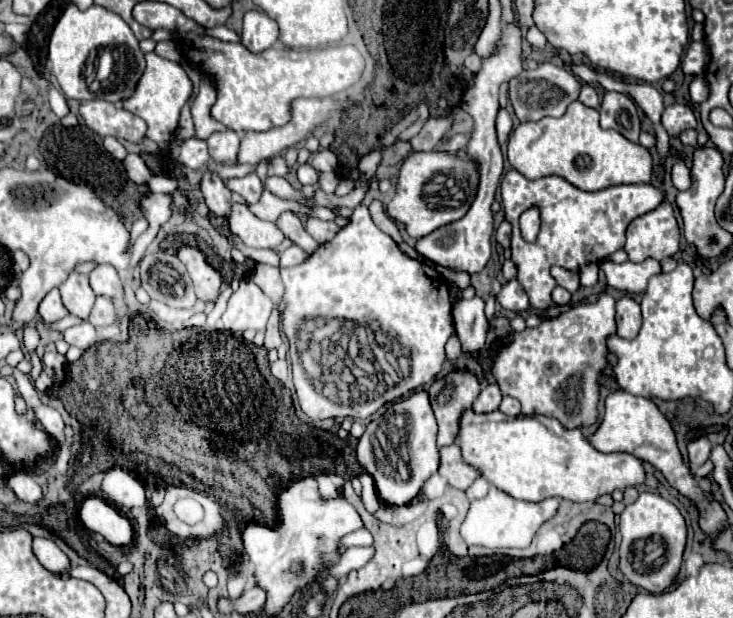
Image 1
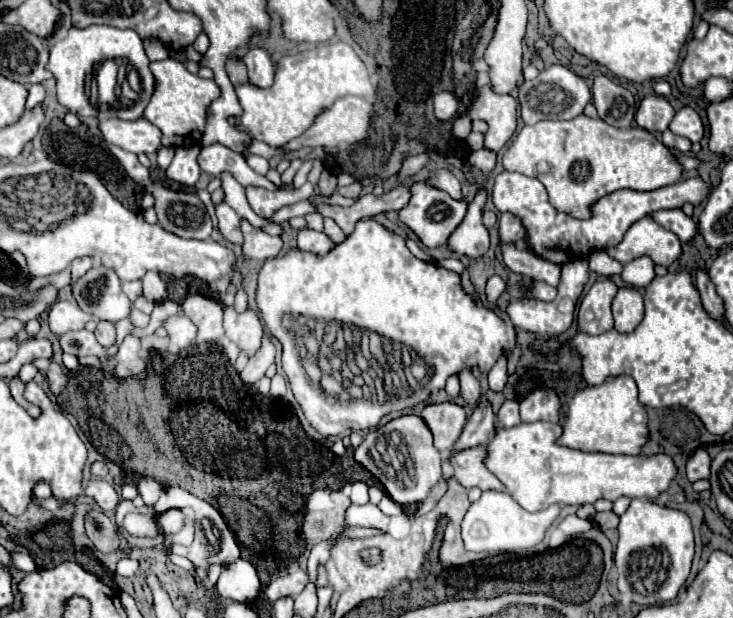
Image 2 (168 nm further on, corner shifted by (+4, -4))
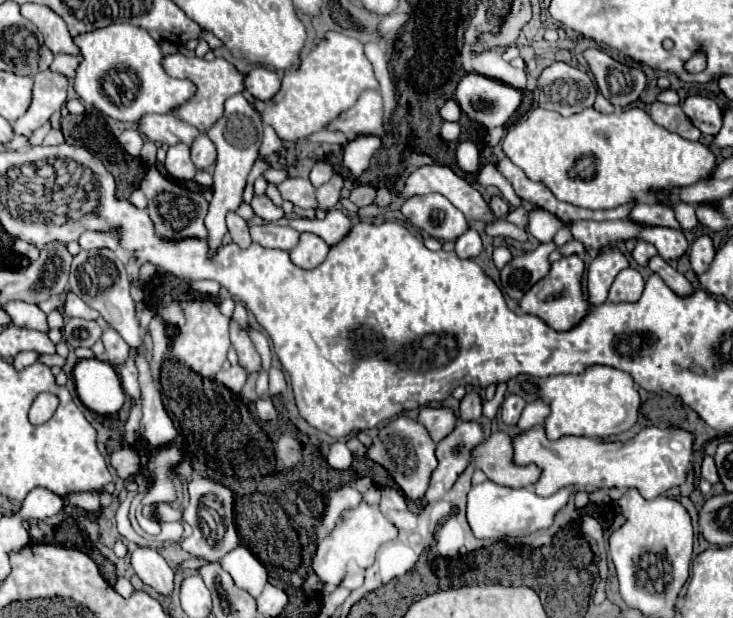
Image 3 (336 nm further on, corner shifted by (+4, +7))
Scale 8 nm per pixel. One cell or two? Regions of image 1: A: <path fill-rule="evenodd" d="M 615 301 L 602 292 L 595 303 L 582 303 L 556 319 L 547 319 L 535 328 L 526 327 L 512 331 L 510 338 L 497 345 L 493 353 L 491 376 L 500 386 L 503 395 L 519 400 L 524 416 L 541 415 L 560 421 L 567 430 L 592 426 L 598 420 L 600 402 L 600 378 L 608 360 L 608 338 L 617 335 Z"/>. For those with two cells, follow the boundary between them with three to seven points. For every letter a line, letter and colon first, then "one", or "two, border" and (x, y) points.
A: one

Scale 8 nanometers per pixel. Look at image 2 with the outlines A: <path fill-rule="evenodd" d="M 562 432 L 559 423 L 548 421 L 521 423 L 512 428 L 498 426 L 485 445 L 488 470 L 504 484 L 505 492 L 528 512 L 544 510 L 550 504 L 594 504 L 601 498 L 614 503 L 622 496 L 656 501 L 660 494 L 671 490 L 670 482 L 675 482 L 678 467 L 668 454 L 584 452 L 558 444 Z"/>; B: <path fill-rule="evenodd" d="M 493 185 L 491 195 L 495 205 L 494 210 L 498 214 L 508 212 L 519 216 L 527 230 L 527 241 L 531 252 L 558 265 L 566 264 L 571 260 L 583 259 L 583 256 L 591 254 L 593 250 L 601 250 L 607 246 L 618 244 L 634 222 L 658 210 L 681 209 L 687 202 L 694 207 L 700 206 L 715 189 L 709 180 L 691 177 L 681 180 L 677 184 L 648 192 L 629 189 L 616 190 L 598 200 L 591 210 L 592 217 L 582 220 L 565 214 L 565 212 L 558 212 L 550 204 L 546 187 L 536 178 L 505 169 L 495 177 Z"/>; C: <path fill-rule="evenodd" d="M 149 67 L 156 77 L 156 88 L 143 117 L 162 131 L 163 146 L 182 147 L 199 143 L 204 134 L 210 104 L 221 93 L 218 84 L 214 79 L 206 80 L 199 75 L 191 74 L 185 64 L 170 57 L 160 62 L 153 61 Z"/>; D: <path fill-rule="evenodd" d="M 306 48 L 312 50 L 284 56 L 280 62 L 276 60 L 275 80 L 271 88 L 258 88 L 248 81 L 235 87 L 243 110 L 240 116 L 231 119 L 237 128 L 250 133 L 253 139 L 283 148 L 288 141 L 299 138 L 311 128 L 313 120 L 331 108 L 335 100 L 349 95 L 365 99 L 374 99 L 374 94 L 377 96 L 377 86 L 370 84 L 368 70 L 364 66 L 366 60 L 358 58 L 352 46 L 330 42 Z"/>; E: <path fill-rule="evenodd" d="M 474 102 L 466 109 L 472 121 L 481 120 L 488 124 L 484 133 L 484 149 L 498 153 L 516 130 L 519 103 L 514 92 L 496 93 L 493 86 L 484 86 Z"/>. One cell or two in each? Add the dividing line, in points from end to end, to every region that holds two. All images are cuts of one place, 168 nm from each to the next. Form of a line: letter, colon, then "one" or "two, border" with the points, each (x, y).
A: one
B: one
C: one
D: one
E: one

